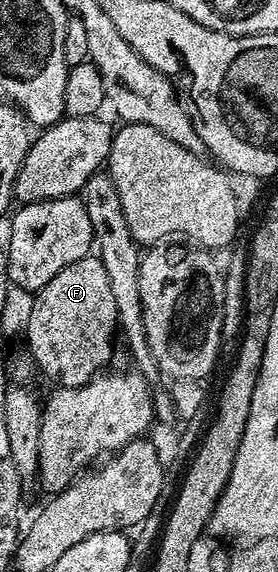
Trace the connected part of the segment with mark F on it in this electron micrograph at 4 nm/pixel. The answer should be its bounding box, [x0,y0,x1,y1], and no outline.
[26,256,119,386]

